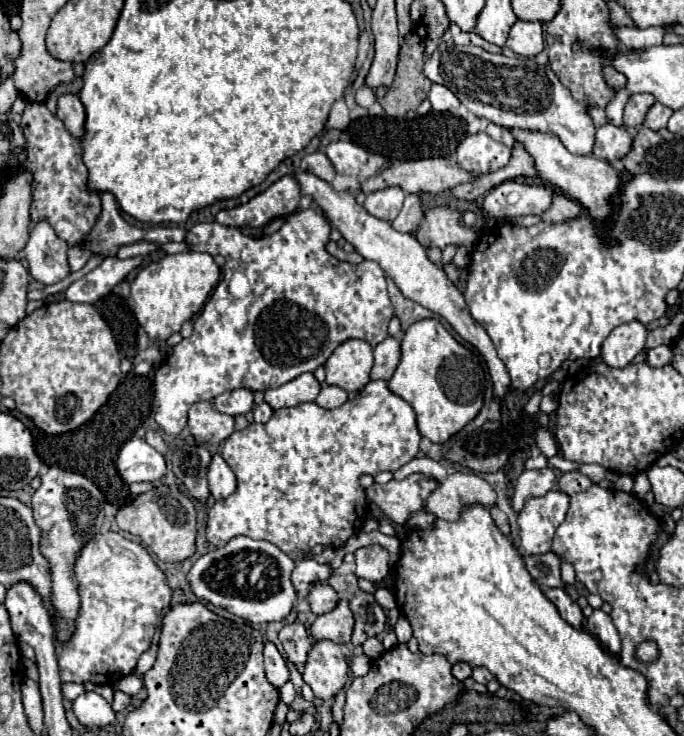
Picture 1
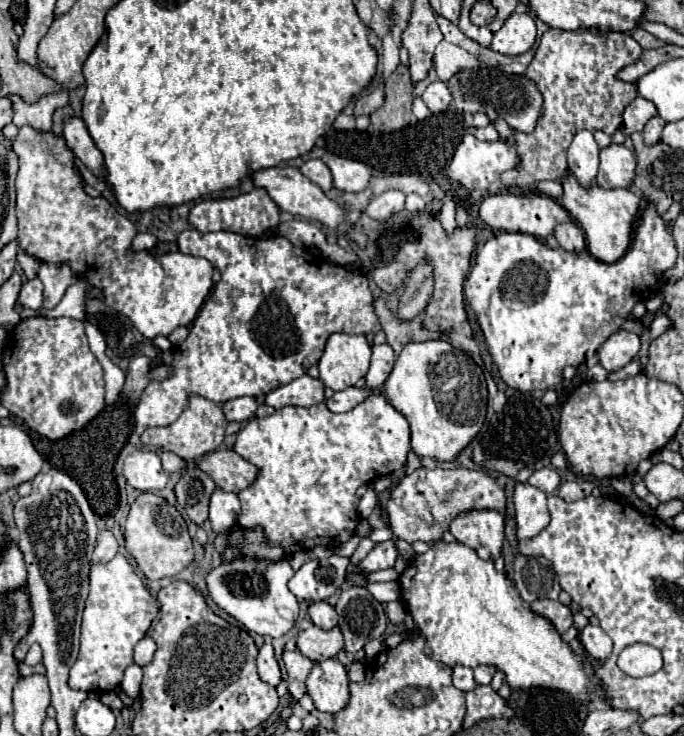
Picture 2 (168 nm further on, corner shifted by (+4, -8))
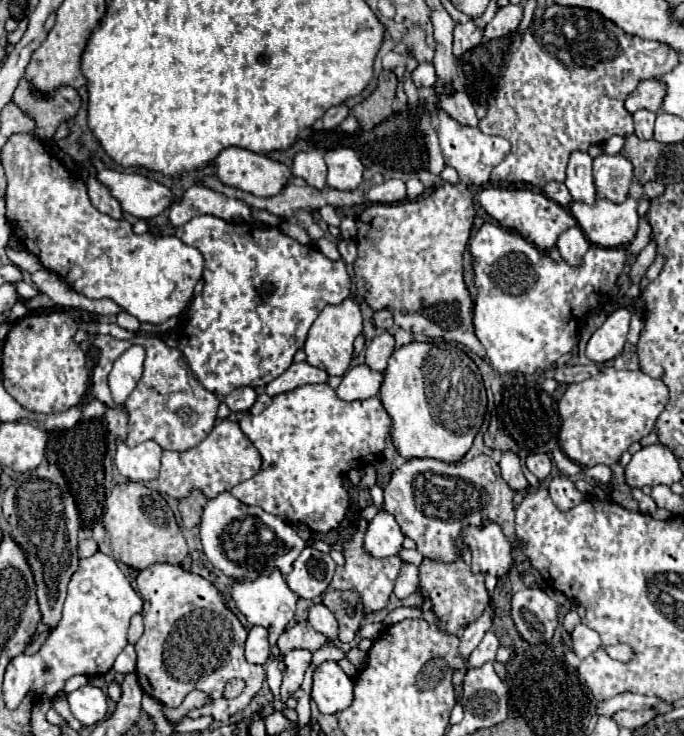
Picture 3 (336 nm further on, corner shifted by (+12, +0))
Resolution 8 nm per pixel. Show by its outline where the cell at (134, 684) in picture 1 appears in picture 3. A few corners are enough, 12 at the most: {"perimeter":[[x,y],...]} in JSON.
{"perimeter":[[126,645],[114,661],[114,671],[126,675],[136,669],[136,651]]}

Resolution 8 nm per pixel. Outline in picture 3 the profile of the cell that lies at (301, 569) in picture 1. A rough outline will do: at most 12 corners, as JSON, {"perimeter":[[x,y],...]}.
{"perimeter":[[306,547],[286,583],[296,595],[314,599],[328,589],[336,563]]}

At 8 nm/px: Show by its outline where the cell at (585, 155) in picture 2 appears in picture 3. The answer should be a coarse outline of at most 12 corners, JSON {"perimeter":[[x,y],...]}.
{"perimeter":[[572,151],[564,183],[576,201],[596,199],[592,157]]}

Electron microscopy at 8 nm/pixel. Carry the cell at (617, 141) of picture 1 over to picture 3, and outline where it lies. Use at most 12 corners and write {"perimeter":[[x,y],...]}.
{"perimeter":[[622,155],[594,159],[596,193],[622,203],[632,163]]}

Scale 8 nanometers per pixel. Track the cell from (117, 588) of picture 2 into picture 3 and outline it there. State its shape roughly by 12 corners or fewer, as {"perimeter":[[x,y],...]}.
{"perimeter":[[110,555],[80,559],[60,627],[4,675],[6,707],[108,673],[140,595]]}

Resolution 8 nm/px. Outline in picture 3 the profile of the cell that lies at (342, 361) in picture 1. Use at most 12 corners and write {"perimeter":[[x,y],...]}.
{"perimeter":[[354,299],[328,305],[304,345],[308,363],[342,377],[362,333]]}

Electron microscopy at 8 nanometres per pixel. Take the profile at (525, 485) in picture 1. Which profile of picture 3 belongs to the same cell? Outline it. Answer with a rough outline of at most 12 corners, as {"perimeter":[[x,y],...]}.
{"perimeter":[[540,453],[526,459],[526,467],[538,481],[550,475],[550,457]]}

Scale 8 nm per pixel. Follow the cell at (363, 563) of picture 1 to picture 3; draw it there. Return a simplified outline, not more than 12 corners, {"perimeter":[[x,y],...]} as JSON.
{"perimeter":[[382,511],[366,529],[364,549],[376,559],[396,555],[404,535]]}

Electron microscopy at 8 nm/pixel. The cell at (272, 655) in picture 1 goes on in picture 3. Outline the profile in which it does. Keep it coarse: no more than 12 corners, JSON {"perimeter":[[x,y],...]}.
{"perimeter":[[252,627],[246,661],[264,665],[270,657],[268,631]]}

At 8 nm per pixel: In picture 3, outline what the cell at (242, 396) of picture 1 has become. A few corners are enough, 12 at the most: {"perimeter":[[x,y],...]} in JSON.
{"perimeter":[[238,387],[224,401],[244,413],[256,401],[252,387]]}

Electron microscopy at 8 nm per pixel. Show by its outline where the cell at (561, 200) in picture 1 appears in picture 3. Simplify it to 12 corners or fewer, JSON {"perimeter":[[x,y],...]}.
{"perimeter":[[580,227],[558,237],[556,247],[566,263],[576,265],[590,243]]}

